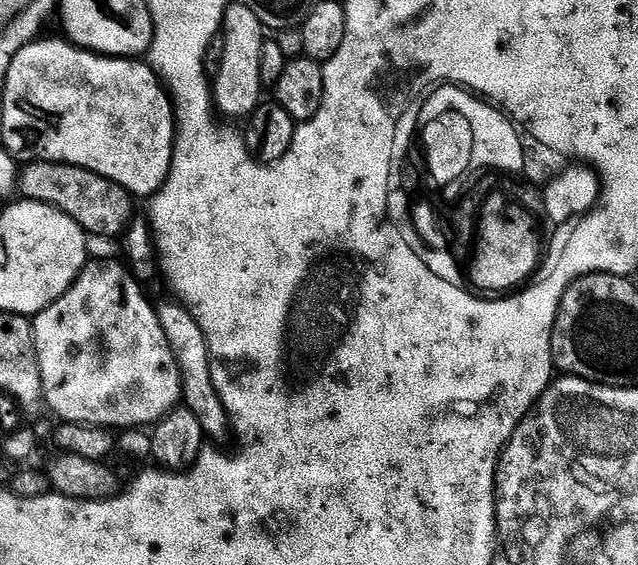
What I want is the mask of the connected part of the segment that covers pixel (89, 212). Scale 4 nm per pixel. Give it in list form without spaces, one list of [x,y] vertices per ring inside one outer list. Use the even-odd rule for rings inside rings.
[[[35,161],[35,169],[29,169],[29,173],[25,173],[27,174],[27,181],[17,183],[17,191],[22,198],[48,203],[53,197],[57,201],[56,208],[64,211],[73,221],[79,223],[85,232],[93,229],[93,237],[103,237],[103,235],[116,235],[117,237],[124,232],[125,226],[132,218],[130,215],[131,202],[133,202],[132,196],[125,188],[109,181],[111,193],[93,193],[93,187],[91,187],[89,203],[79,203],[79,199],[77,199],[77,203],[69,203],[69,199],[67,199],[69,195],[71,195],[71,201],[75,201],[73,197],[87,195],[87,189],[83,189],[83,183],[75,175],[75,167],[72,171],[69,169],[53,169],[53,162],[45,161],[45,173],[43,175],[41,175],[41,169],[43,169],[43,161]],[[77,205],[81,205],[81,207],[77,207]]]

